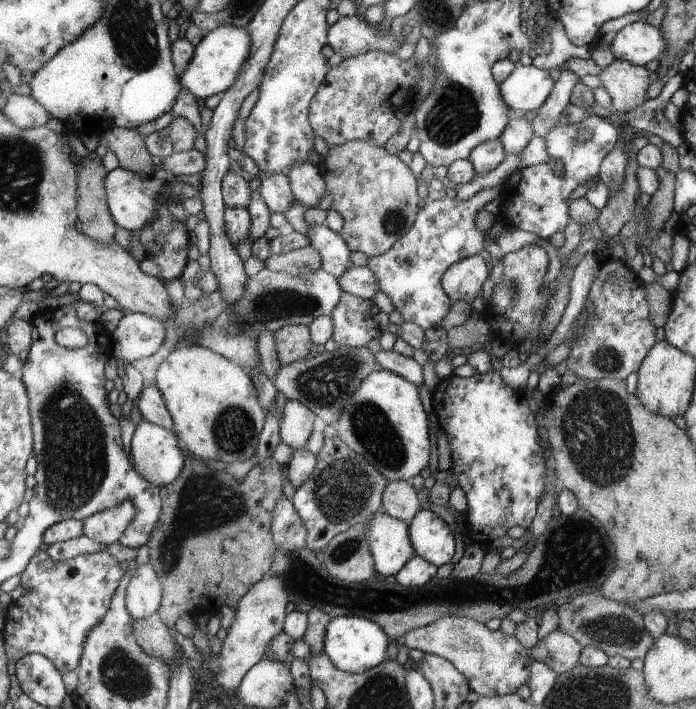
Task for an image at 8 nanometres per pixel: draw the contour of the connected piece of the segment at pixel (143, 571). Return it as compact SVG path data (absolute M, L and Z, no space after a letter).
M150 562L136 565L127 582L126 611L132 618L155 613L162 602L162 582Z

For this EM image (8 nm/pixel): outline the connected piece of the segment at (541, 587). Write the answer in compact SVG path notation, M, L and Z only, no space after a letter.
M577 508L571 516L555 513L541 536L535 538L525 564L505 576L493 572L477 573L459 580L449 573L447 577L435 577L419 588L405 588L397 582L387 583L377 576L351 583L332 577L307 547L285 552L277 546L272 567L265 575L267 578L283 576L288 598L295 603L295 609L307 613L311 608L319 608L327 612L331 619L366 617L381 625L383 632L393 640L415 627L433 624L447 615L473 618L484 623L489 618L502 619L515 608L542 610L568 600L571 594L598 590L614 568L613 544L609 542L605 530L585 509Z

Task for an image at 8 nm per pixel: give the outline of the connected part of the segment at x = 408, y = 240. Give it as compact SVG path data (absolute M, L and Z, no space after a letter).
M502 184L491 186L491 188L483 188L479 190L463 202L451 199L449 197L443 200L434 200L426 203L422 210L418 212L417 218L414 219L414 224L401 239L398 239L393 246L377 256L368 257L367 268L373 272L379 291L386 294L387 298L391 301L393 308L399 312L401 320L415 323L417 328L421 330L431 328L437 320L443 318L445 312L449 312L449 308L453 301L446 295L445 290L441 290L439 286L439 278L441 274L445 274L447 268L451 267L458 260L466 259L468 256L484 253L484 241L489 238L497 240L499 234L506 231L506 226L503 222L495 220L488 230L478 228L476 218L478 212L486 206L487 202L491 202L494 198L498 197L498 190Z

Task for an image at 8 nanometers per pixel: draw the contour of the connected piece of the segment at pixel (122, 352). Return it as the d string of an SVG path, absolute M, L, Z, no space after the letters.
M126 311L110 335L115 339L115 359L121 364L149 356L166 339L168 326L150 316Z

